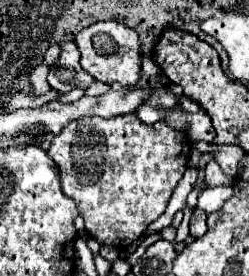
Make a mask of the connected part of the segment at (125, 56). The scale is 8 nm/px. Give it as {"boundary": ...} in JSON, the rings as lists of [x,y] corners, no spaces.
{"boundary":[[[101,21],[77,33],[75,43],[81,51],[81,67],[89,75],[93,75],[97,81],[107,85],[119,83],[123,87],[133,87],[139,83],[143,51],[141,51],[141,41],[135,29],[117,21]]]}

